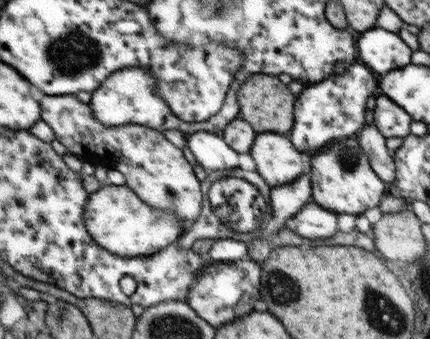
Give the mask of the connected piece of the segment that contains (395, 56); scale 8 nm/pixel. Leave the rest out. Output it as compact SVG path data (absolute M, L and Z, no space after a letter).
M374 27L360 34L357 52L363 65L374 73L383 75L412 64L414 51L398 34Z

